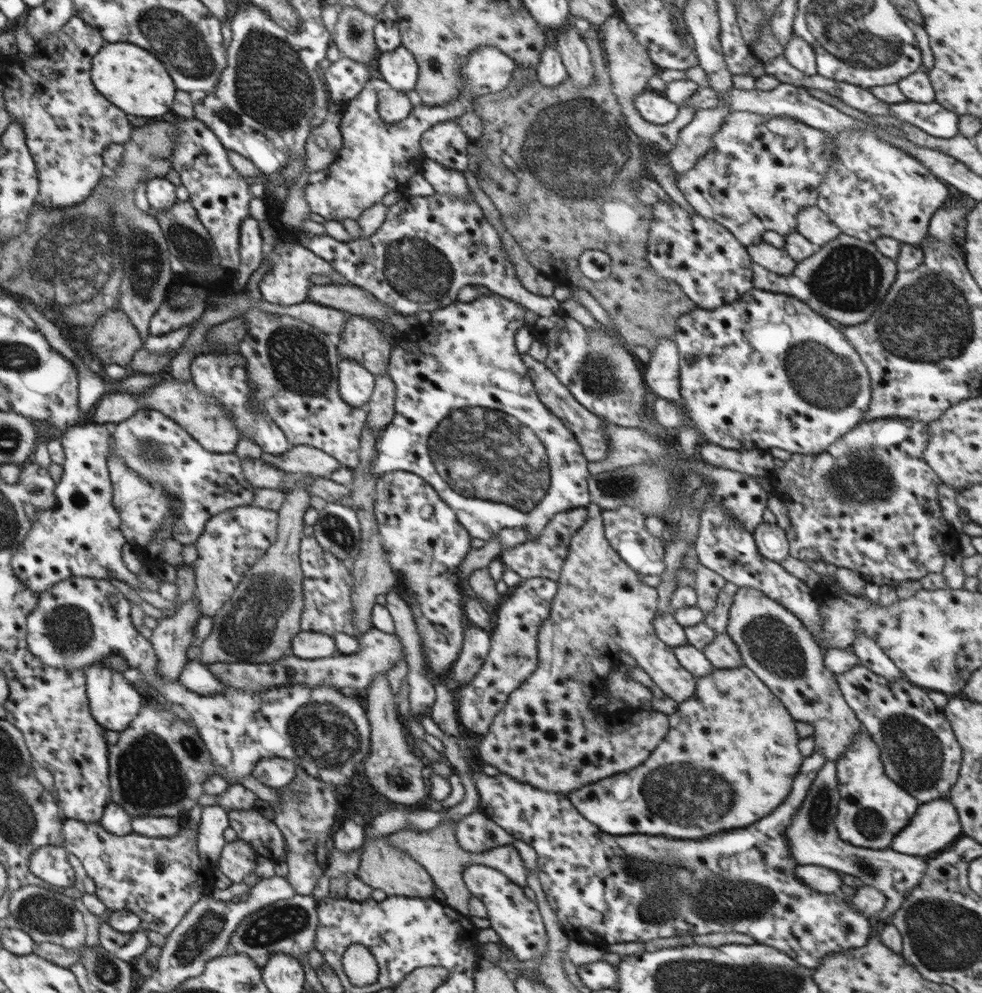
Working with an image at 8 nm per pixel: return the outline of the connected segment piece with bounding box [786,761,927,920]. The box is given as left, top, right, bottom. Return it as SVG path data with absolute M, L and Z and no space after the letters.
M826 761L812 781L810 790L804 798L802 807L792 817L792 825L786 827L788 850L794 862L798 865L816 864L843 874L850 874L862 880L864 885L878 888L886 895L887 902L879 918L886 920L894 914L904 899L918 886L920 878L926 874L927 861L921 856L900 854L890 848L872 850L857 847L840 839L838 829L834 824L834 816L838 812L840 791L838 791L838 776L834 761Z

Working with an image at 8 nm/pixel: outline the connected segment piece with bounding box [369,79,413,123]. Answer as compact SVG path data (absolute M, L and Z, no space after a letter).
M372 79L369 82L377 95L378 113L386 123L397 123L408 117L412 104L404 92L389 86L384 80Z

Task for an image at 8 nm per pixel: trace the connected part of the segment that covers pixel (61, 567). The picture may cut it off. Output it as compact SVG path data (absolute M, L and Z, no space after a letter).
M93 421L84 425L71 426L63 431L60 442L65 454L65 471L61 480L55 484L56 503L49 510L37 510L35 523L28 537L12 559L12 568L17 577L38 593L72 577L118 581L125 587L128 585L128 587L146 588L140 584L135 574L126 568L121 556L122 547L127 544L127 541L121 532L119 513L113 506L112 481L110 481L108 459L106 459L110 451L111 438L112 432L109 425Z

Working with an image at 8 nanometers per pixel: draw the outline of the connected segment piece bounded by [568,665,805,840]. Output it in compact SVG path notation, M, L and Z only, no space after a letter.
M744 665L714 669L710 675L695 677L694 693L669 715L669 729L664 740L640 766L582 786L568 793L568 798L586 820L615 837L662 834L684 840L704 838L718 834L720 830L752 825L774 812L788 798L805 759L798 742L795 718L753 670Z

